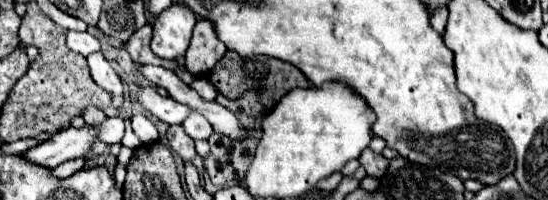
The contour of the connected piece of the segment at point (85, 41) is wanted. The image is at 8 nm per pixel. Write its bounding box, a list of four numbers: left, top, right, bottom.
[67,31,101,57]

